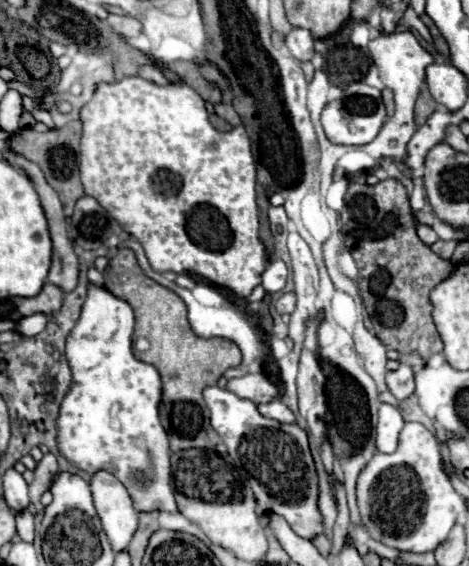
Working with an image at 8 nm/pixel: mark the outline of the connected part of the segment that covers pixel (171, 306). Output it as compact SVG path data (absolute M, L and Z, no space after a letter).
M121 248L105 270L105 286L119 298L125 298L135 312L135 336L145 336L151 342L147 352L139 352L139 360L153 364L159 370L163 396L159 404L159 416L165 432L169 434L171 450L187 448L211 448L219 442L209 424L209 410L203 402L203 388L215 384L217 378L231 366L241 364L241 350L227 338L199 338L187 322L187 306L183 300L145 278L137 266L135 254L129 248Z

